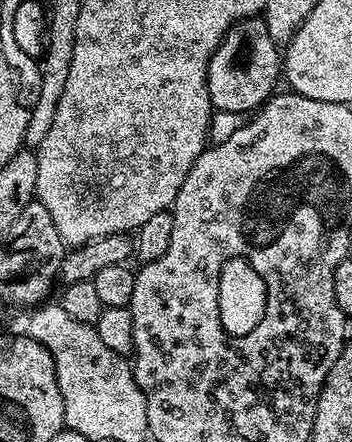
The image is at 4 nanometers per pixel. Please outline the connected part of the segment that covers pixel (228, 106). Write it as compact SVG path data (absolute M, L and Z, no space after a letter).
M248 16L227 29L219 42L207 70L209 100L219 111L252 113L274 95L283 72L283 52L267 34L267 26L261 16Z

